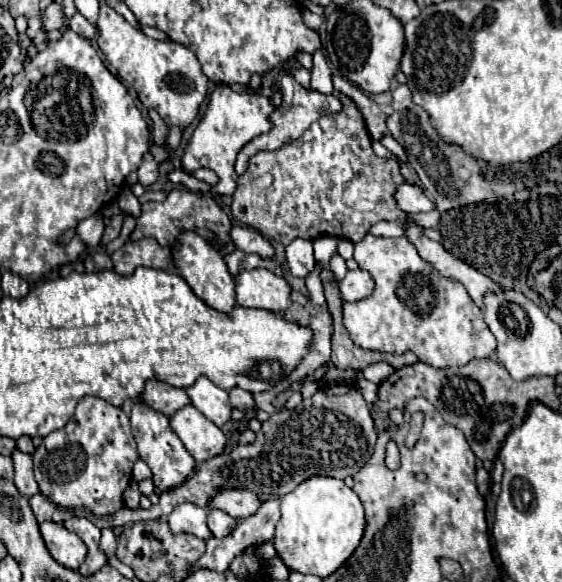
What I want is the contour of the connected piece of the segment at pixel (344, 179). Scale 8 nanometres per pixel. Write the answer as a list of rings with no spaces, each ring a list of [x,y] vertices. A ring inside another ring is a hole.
[[[338,91],[334,95],[344,103],[340,113],[324,115],[296,141],[252,157],[232,195],[232,215],[238,223],[282,245],[296,237],[312,241],[322,235],[358,243],[374,223],[406,217],[392,201],[392,189],[404,181],[398,161],[374,155],[358,107],[350,97]]]

